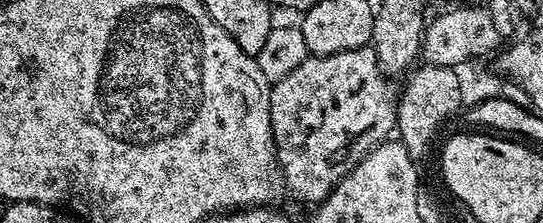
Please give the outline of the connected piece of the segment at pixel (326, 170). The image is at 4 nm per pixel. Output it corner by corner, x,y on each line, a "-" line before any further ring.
372,47
364,49
356,49
355,51
339,51
335,55
323,55
322,57
309,56
306,61
299,63
299,67
295,67
295,71
291,71
291,75
287,75
287,79
279,79
272,82
269,91
269,110
271,111
271,131
273,132
273,147
275,150
275,165
279,170
279,177
285,180
285,185
298,197
301,201
306,201
310,207
316,207
322,201
327,199
327,195
331,195
331,191
343,180
348,173
365,158
366,153
370,149
374,149
386,140
394,132
397,124
397,102
398,94
393,93
393,89
389,85
390,82
386,76
381,73
379,63
376,59
376,52

